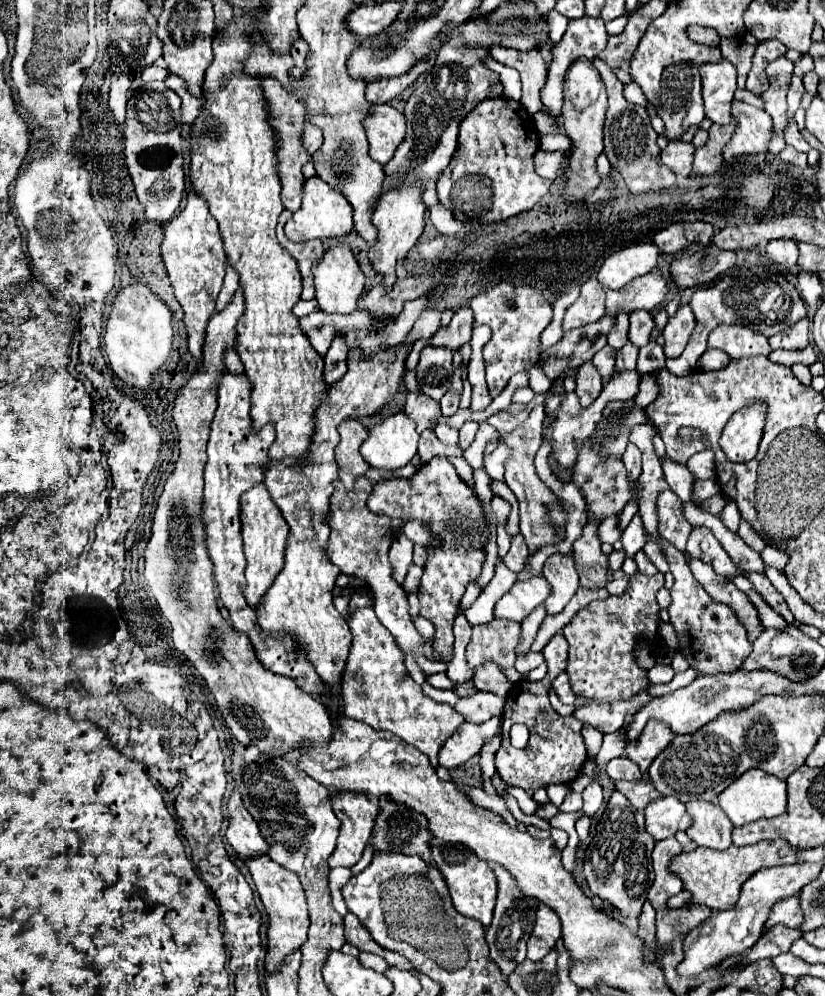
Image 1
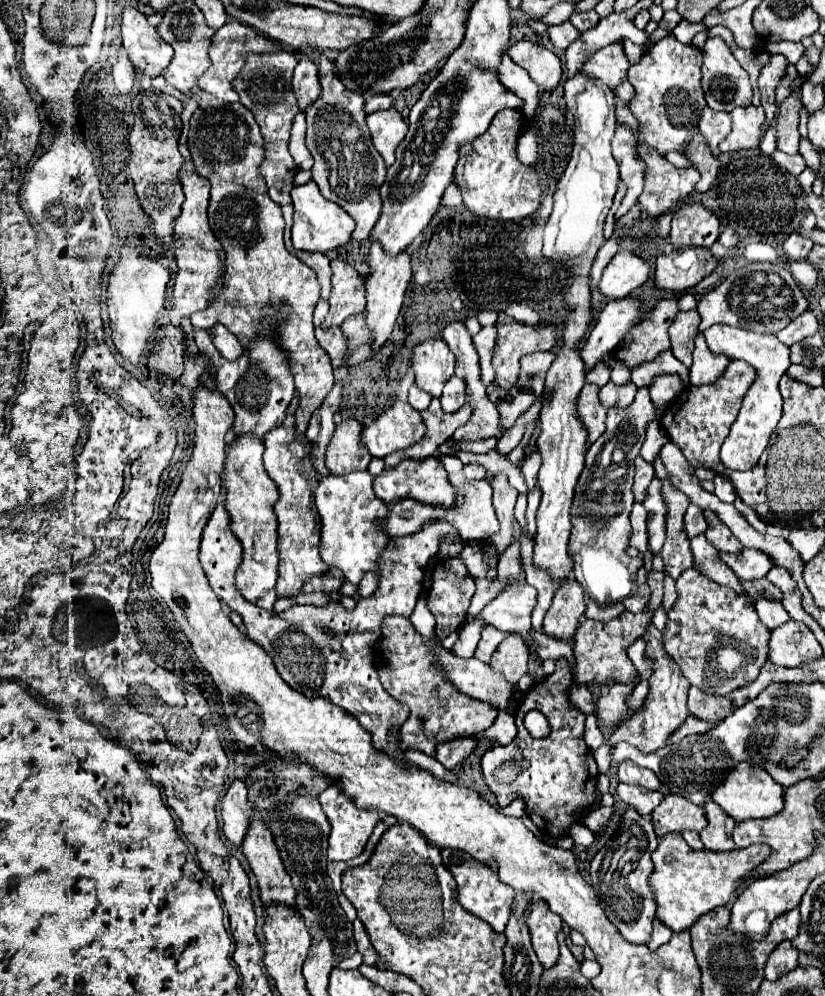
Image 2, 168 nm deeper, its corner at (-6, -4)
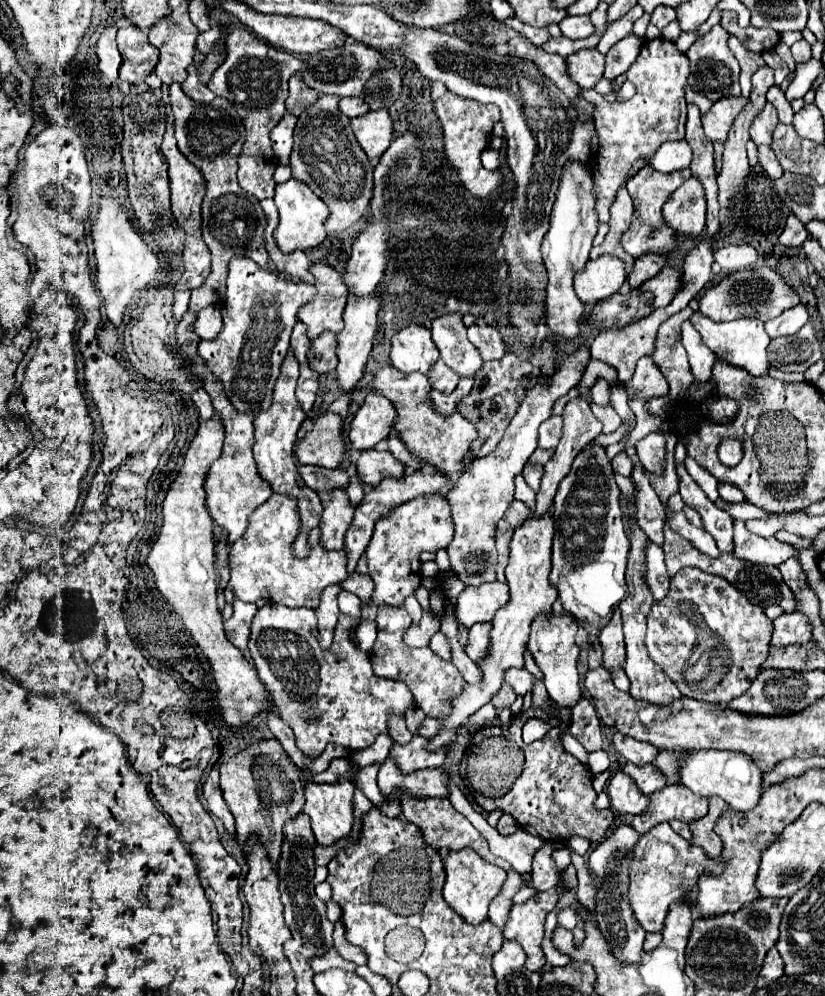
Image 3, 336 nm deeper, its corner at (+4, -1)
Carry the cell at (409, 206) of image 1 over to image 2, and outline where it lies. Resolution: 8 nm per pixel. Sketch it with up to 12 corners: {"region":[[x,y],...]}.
{"region":[[370,248],[364,320],[372,354],[390,338],[410,254]]}

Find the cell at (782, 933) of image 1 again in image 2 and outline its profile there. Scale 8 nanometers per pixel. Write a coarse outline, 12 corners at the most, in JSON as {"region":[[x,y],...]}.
{"region":[[782,942],[768,958],[766,980],[798,966],[798,950]]}

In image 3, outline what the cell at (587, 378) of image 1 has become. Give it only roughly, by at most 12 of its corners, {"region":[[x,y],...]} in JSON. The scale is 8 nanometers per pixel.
{"region":[[584,397],[566,403],[562,437],[536,495],[548,511],[580,449],[602,433]]}

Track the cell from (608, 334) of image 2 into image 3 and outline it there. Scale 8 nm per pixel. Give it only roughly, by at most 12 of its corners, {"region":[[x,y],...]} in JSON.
{"region":[[590,347],[536,379],[496,451],[448,493],[452,571],[496,581],[496,525],[554,401],[580,383]]}

